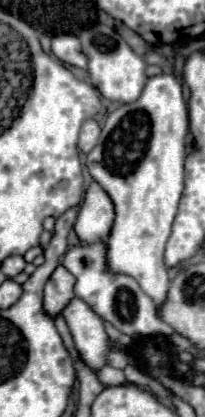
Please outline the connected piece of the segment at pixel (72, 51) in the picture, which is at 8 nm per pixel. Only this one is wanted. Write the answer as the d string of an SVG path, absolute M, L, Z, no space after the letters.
M58 35L52 39L52 53L68 65L86 67L86 55L80 49L80 39L76 35Z

